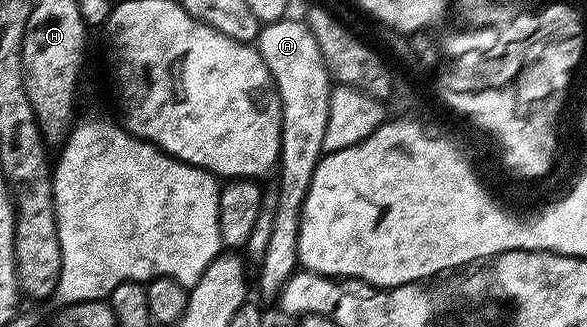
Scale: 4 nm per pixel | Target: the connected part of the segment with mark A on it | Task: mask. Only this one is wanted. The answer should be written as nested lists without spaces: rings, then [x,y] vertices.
[[[287,17],[265,24],[259,30],[256,46],[264,65],[268,65],[268,73],[274,78],[282,118],[276,168],[276,182],[279,185],[276,218],[272,220],[272,237],[264,253],[264,261],[257,268],[259,293],[274,301],[300,267],[298,234],[302,206],[304,197],[308,195],[308,185],[312,183],[312,173],[316,173],[316,165],[324,154],[322,142],[328,125],[332,80],[330,71],[324,65],[320,45],[316,45],[316,37],[312,37],[310,26],[301,18]]]

